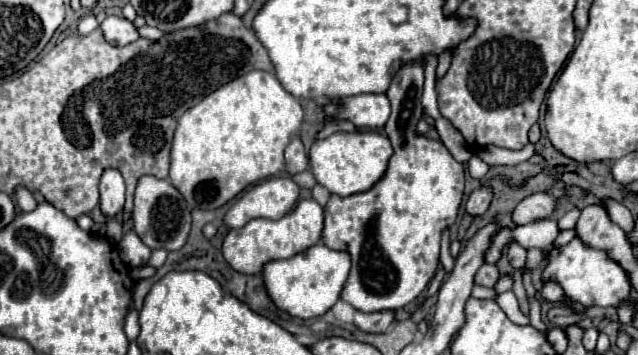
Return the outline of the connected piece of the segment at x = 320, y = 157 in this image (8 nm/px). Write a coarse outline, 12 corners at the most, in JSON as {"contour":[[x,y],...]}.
{"contour":[[334,132],[310,148],[332,194],[368,190],[386,170],[380,132]]}

